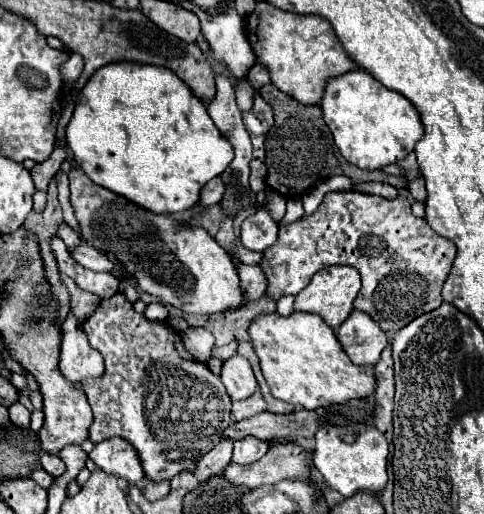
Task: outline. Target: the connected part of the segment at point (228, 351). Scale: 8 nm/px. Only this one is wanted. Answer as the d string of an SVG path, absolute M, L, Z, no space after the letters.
M232 341L231 343L222 346L222 347L214 347L212 349L212 355L220 358L223 361L228 360L230 357L233 356L234 352L238 347L237 341Z

